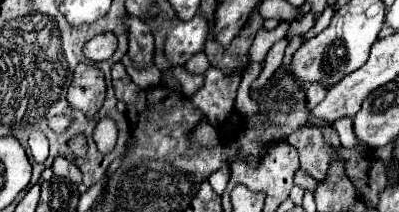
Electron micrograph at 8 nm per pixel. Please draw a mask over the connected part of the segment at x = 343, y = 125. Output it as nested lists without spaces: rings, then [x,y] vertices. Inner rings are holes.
[[[351,117],[339,119],[337,123],[333,123],[333,129],[335,129],[335,133],[339,135],[339,141],[341,141],[343,147],[353,147],[355,141],[359,143],[359,139],[357,139],[355,133],[353,133],[353,119],[351,119]]]

